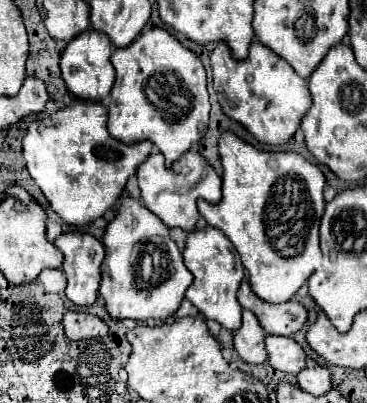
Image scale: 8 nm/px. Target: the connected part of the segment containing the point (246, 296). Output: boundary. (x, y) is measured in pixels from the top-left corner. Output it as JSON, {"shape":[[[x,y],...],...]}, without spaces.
{"shape":[[[247,280],[241,282],[239,290],[237,290],[237,300],[243,308],[251,310],[259,324],[263,326],[263,330],[267,334],[279,334],[279,336],[293,336],[297,330],[301,330],[301,326],[307,320],[307,310],[295,302],[283,302],[283,304],[269,304],[263,302],[261,298],[257,298],[249,286]]]}

